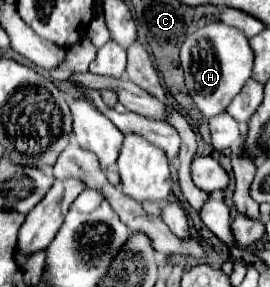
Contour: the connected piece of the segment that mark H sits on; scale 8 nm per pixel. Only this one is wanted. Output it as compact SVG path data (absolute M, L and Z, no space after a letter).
M212 22L186 38L180 48L180 64L184 68L188 92L204 116L212 118L226 110L232 98L252 76L252 58L252 48L242 30L226 26L224 22Z

